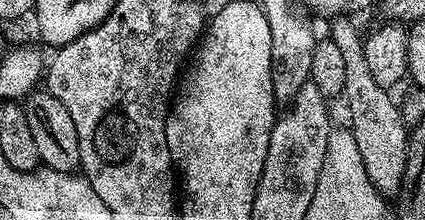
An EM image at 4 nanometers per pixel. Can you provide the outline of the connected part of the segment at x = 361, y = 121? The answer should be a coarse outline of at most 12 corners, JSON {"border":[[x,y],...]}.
{"border":[[338,16],[348,128],[386,199],[401,191],[409,129],[371,79],[363,33]]}

